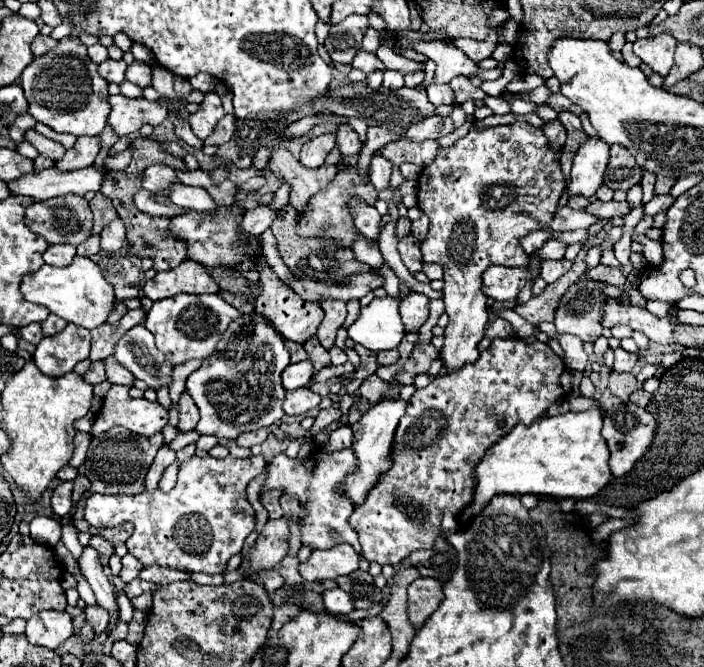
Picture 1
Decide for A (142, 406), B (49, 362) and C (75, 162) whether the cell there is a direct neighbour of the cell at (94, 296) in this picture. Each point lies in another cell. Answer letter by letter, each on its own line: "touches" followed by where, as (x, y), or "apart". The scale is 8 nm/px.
A: apart
B: touches (79, 326)
C: apart

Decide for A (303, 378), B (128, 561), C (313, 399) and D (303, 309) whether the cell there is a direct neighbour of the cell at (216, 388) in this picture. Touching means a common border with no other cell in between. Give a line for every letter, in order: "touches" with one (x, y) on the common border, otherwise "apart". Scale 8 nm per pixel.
A: touches (280, 377)
B: apart
C: touches (282, 403)
D: touches (272, 324)

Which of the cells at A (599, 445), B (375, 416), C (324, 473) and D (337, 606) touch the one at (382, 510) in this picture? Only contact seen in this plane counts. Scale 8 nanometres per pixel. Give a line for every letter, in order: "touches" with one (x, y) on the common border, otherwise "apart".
A: touches (489, 447)
B: touches (391, 457)
C: touches (355, 531)
D: apart

